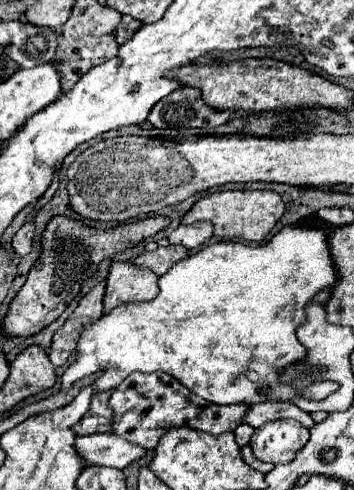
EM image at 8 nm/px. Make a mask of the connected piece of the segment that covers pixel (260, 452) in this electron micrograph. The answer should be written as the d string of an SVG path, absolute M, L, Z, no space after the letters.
M280 419L258 427L252 435L250 447L260 461L288 463L294 453L308 443L310 431L294 419Z

